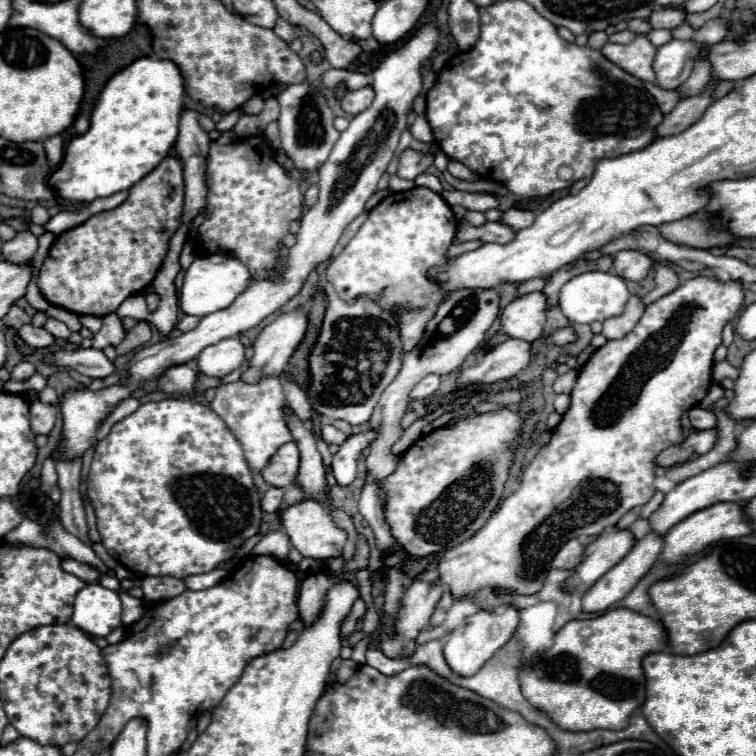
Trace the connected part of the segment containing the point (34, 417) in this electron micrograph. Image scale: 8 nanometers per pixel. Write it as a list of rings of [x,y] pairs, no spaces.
[[[39,400],[31,402],[31,430],[35,436],[49,434],[55,424],[55,408],[49,404],[43,404]]]

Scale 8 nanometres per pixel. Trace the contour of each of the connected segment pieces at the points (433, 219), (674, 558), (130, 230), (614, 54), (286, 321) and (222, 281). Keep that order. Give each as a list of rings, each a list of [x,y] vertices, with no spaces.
[[[415,186],[407,192],[393,192],[369,212],[369,218],[363,222],[359,232],[351,238],[337,260],[329,264],[327,280],[335,286],[335,292],[343,302],[353,304],[359,296],[367,296],[369,300],[375,300],[379,308],[391,312],[399,324],[401,348],[407,354],[411,352],[411,348],[415,348],[415,344],[419,344],[419,336],[423,336],[427,320],[435,316],[439,304],[443,302],[443,288],[439,288],[439,284],[435,284],[435,280],[431,280],[427,272],[433,266],[447,264],[447,250],[453,244],[457,228],[459,220],[453,214],[451,206],[431,188]]]
[[[719,502],[719,504],[713,504],[711,508],[697,510],[691,516],[687,516],[685,520],[681,520],[679,524],[675,524],[665,536],[661,560],[675,564],[685,556],[693,556],[693,554],[701,552],[705,546],[709,546],[717,540],[739,538],[739,536],[747,536],[747,534],[751,534],[751,528],[747,528],[747,520],[743,520],[743,504]]]
[[[167,156],[153,172],[139,180],[129,198],[109,212],[99,212],[87,222],[63,232],[45,258],[37,286],[55,306],[75,314],[107,316],[133,294],[143,292],[155,278],[167,254],[169,238],[181,224],[183,212],[183,166]]]
[[[637,34],[635,40],[627,46],[623,46],[623,44],[605,44],[601,52],[607,60],[621,66],[625,72],[633,74],[635,78],[639,78],[643,82],[655,80],[653,60],[655,60],[657,48],[651,44],[651,40],[645,34]]]
[[[293,308],[291,312],[283,312],[283,314],[279,314],[271,324],[267,324],[261,332],[259,332],[259,336],[257,336],[257,340],[255,340],[255,344],[253,344],[253,350],[255,350],[255,354],[253,354],[253,358],[249,360],[249,370],[241,376],[241,380],[245,380],[245,382],[257,382],[261,376],[271,376],[271,374],[277,374],[277,372],[283,372],[285,368],[287,368],[287,362],[289,362],[289,358],[293,356],[293,352],[295,352],[295,348],[301,344],[301,340],[303,340],[303,336],[305,336],[305,330],[307,330],[307,312],[305,312],[305,308]]]
[[[209,254],[195,258],[195,262],[185,270],[185,284],[179,292],[179,308],[185,314],[193,316],[207,316],[213,312],[219,312],[223,308],[229,308],[239,294],[247,290],[251,282],[249,268],[229,254]]]

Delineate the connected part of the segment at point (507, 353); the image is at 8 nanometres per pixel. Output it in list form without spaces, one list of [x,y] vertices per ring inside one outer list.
[[[509,338],[507,342],[491,348],[477,366],[463,368],[459,382],[491,384],[497,380],[513,378],[531,362],[531,342]]]

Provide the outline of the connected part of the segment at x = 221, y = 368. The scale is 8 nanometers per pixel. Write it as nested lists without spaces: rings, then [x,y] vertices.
[[[225,338],[217,344],[211,344],[197,356],[199,372],[215,378],[231,374],[243,362],[245,362],[245,346],[241,344],[239,338]]]

